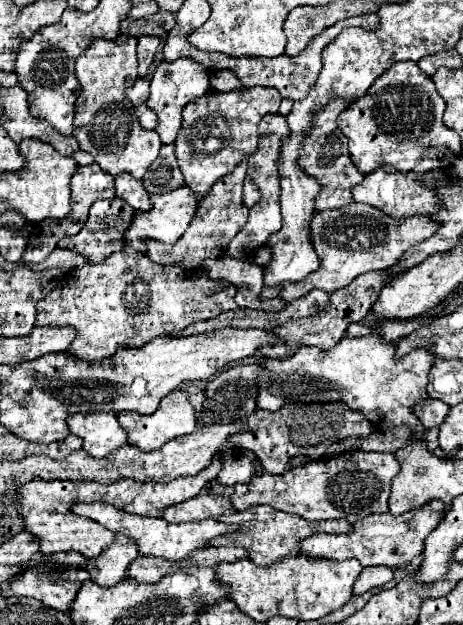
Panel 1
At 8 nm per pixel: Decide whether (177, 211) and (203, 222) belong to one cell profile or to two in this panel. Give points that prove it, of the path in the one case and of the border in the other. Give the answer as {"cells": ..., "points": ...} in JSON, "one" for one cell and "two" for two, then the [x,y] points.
{"cells":"two","points":[[146,254],[145,245],[141,244],[141,240],[152,238],[162,243],[176,243],[184,235],[201,206]]}

